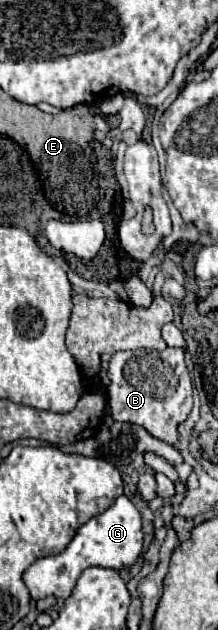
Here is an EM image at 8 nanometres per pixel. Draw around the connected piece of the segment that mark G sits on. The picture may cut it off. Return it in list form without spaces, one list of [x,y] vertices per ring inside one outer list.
[[[119,496],[115,504],[105,510],[103,514],[91,518],[87,524],[83,524],[71,544],[57,556],[47,556],[35,560],[23,574],[23,582],[31,592],[31,598],[41,600],[47,596],[55,598],[69,598],[71,590],[75,588],[75,580],[81,576],[81,572],[89,566],[101,566],[101,568],[113,568],[121,570],[125,566],[133,566],[137,556],[143,548],[143,530],[141,530],[141,514],[133,506],[133,502],[127,496]]]

